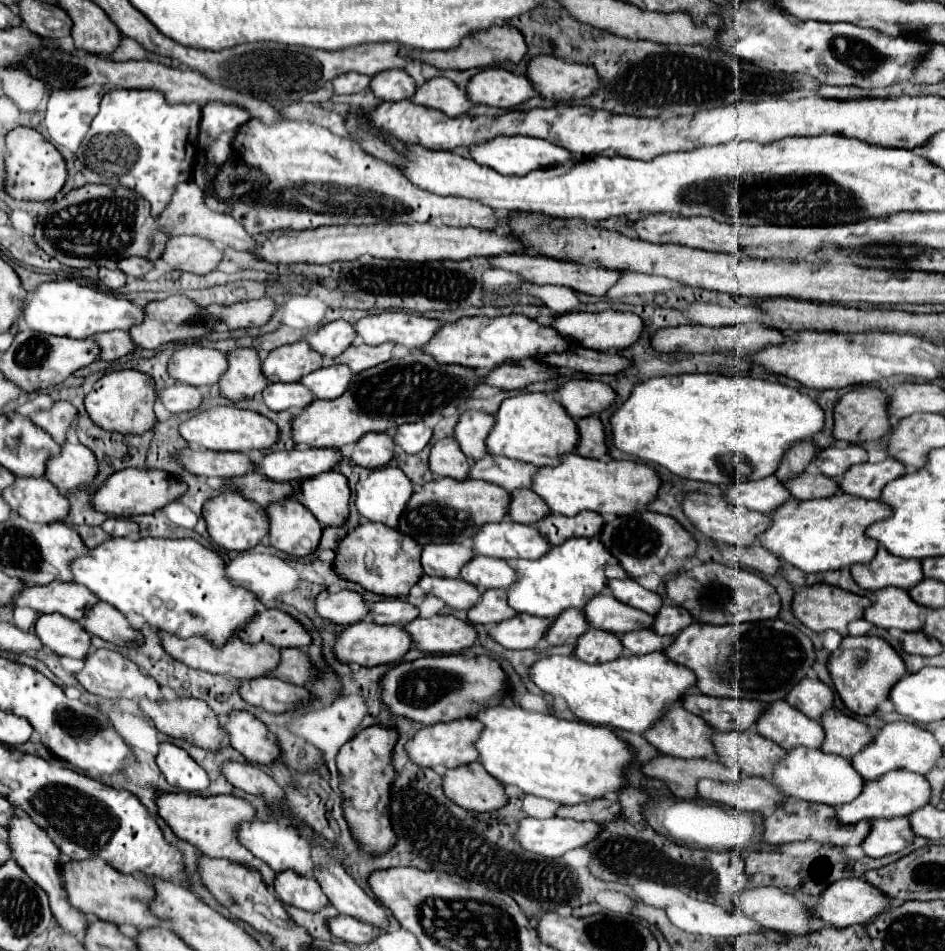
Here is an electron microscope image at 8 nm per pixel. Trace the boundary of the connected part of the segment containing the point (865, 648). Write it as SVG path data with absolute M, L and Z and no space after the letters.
M847 636L841 646L829 658L829 672L835 684L837 694L845 702L845 706L859 714L869 716L877 710L881 702L887 700L887 692L891 692L891 684L907 674L907 666L899 652L879 636Z

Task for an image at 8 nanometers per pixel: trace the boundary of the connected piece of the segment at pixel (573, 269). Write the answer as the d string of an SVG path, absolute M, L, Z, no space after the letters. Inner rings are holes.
M503 254L503 256L491 256L487 258L491 268L501 268L507 272L515 272L519 274L525 282L531 284L561 284L567 286L575 292L583 292L583 294L593 294L593 296L605 296L607 290L617 282L619 272L615 270L607 270L607 268L599 268L599 266L581 266L581 264L571 264L571 262L559 262L553 258L545 258L545 256L537 256L537 254Z

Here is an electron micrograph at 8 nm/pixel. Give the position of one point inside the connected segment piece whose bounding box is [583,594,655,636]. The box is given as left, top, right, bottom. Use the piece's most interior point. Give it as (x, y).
(604, 612)

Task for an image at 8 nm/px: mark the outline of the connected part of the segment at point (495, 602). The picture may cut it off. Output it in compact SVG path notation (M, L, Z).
M485 590L483 600L479 600L479 604L467 612L471 624L485 624L485 626L497 624L497 622L507 620L515 614L517 612L507 604L505 590Z

